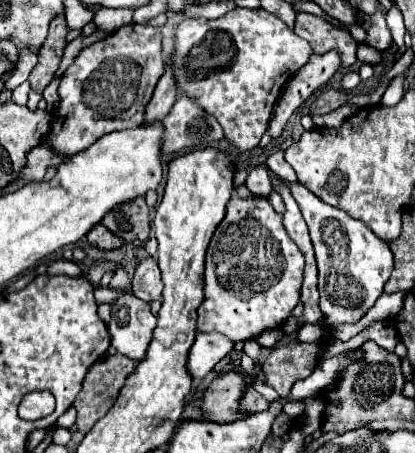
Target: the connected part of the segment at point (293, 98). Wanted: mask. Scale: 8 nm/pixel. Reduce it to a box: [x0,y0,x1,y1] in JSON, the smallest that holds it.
[269,52,341,140]

